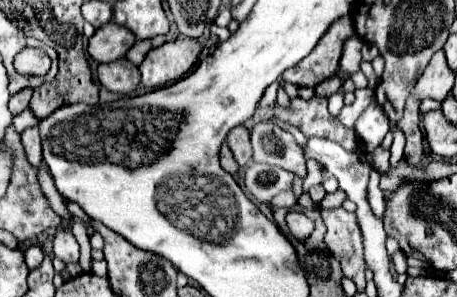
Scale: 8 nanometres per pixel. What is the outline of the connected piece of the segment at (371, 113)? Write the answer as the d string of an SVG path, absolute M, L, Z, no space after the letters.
M372 102L364 110L364 114L356 120L356 136L358 136L364 152L372 152L374 148L378 148L382 144L384 136L388 134L388 130L390 130L388 118L376 102Z

